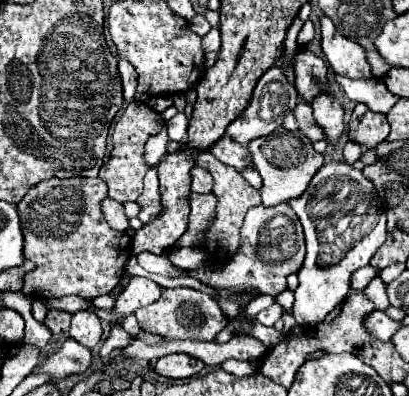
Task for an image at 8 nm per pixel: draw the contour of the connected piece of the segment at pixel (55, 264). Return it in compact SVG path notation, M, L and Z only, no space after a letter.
M51 178L47 182L39 182L33 186L25 198L17 204L23 234L25 234L25 258L33 260L37 268L25 276L23 294L31 298L59 298L67 294L75 294L81 298L95 298L101 294L109 294L121 280L125 264L131 256L131 236L127 232L115 232L109 228L107 220L101 212L101 202L107 198L105 182L97 178Z

